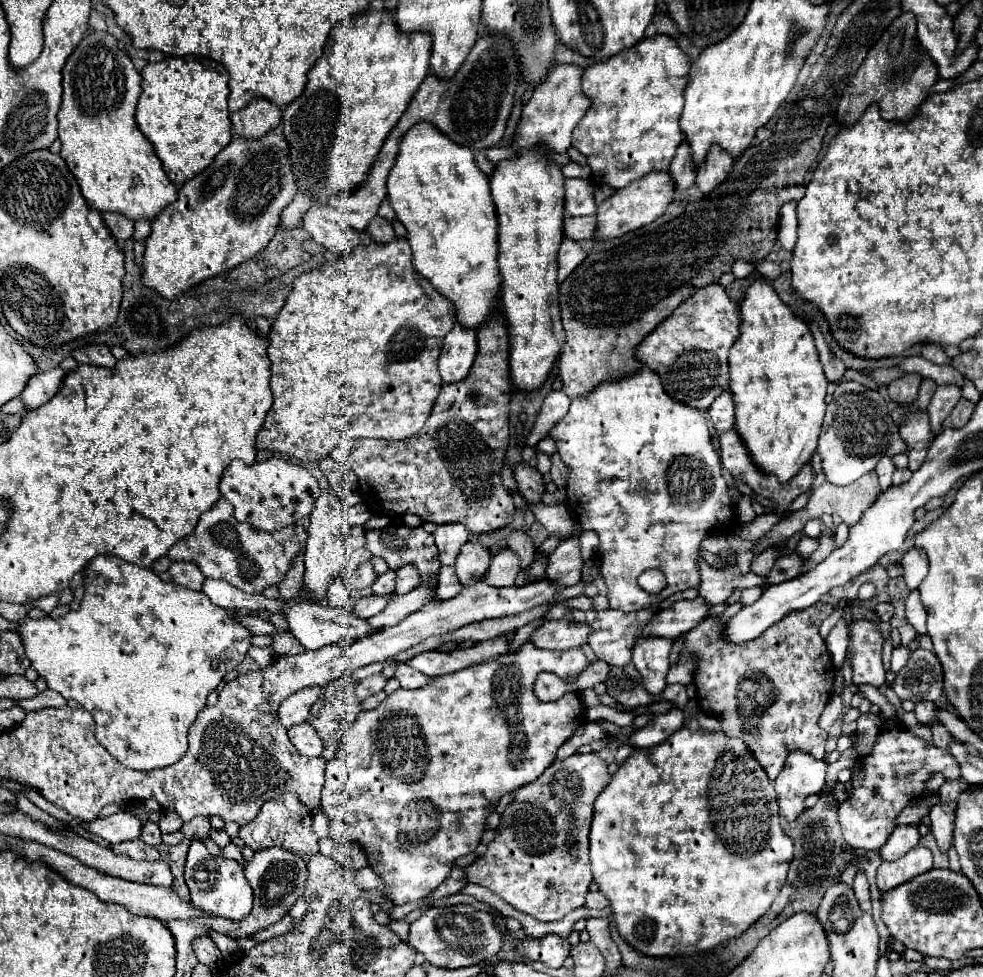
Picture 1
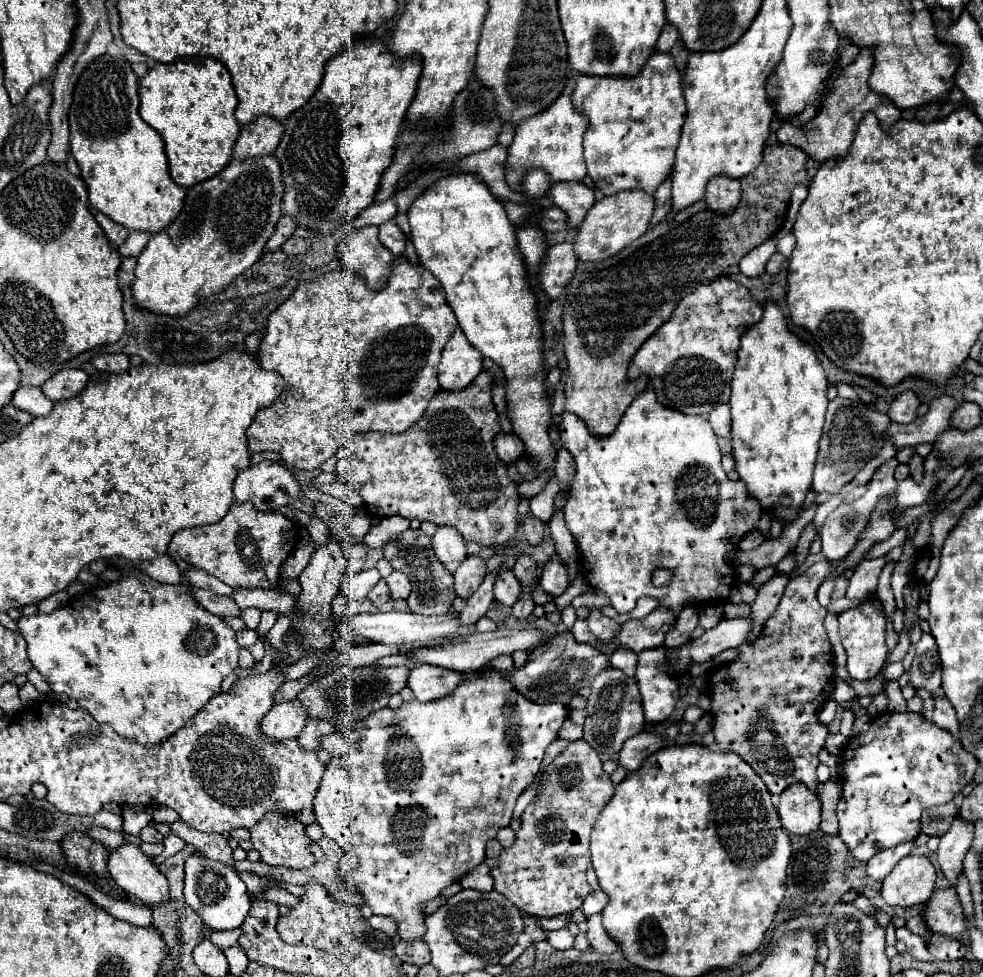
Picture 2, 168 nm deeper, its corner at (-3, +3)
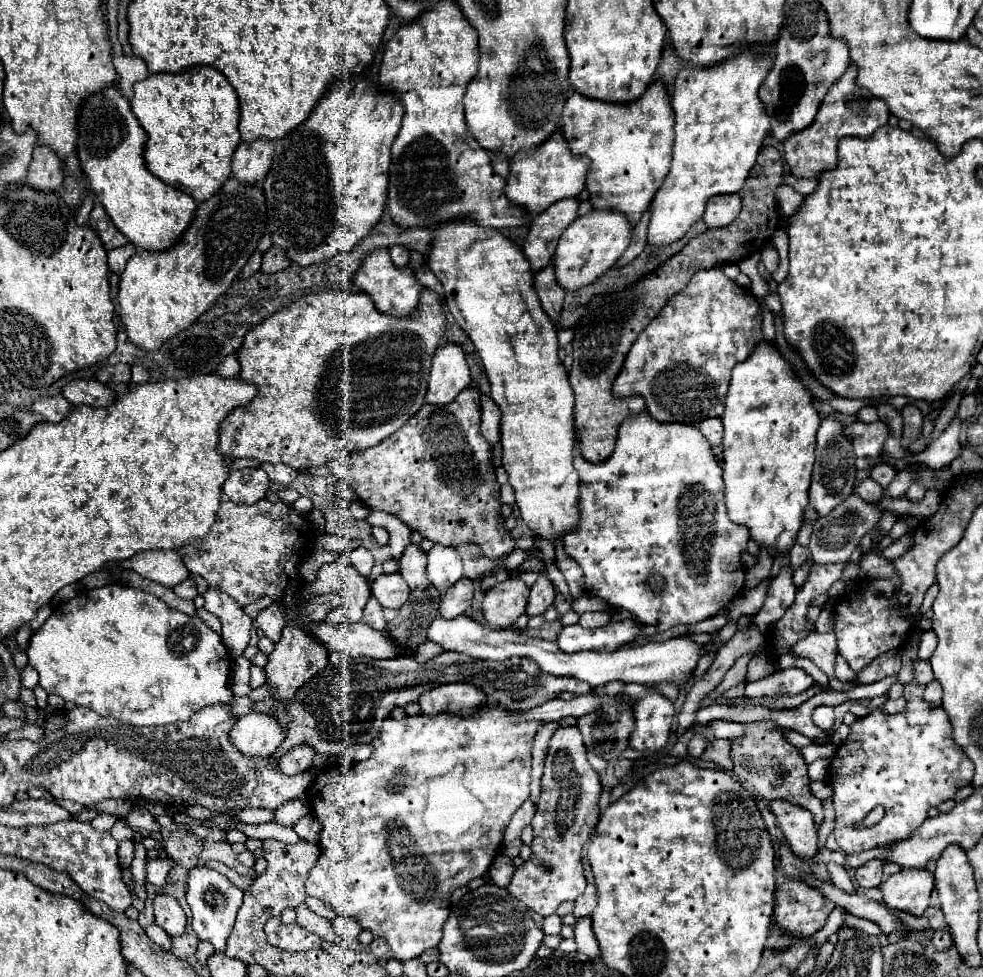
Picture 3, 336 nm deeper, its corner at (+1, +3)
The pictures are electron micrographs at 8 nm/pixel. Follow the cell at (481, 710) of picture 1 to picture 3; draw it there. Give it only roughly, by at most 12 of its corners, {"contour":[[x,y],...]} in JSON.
{"contour":[[385,720],[309,788],[307,896],[413,960],[529,798],[537,722]]}

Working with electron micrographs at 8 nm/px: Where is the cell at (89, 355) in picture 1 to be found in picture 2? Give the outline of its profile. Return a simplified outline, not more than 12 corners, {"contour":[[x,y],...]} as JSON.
{"contour":[[101,354],[91,364],[101,372],[125,372],[127,354]]}

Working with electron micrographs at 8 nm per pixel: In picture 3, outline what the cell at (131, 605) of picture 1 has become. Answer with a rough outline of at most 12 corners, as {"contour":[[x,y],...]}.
{"contour":[[109,584],[31,636],[47,694],[133,726],[233,700],[201,618]]}

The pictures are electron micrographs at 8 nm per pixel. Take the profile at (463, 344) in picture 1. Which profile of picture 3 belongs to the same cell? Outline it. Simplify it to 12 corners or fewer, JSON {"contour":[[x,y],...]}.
{"contour":[[463,350],[433,356],[425,402],[449,404],[471,386]]}

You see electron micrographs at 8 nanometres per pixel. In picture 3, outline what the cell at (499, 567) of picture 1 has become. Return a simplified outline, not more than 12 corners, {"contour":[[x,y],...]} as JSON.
{"contour":[[511,578],[483,598],[483,618],[509,628],[525,614],[529,586]]}

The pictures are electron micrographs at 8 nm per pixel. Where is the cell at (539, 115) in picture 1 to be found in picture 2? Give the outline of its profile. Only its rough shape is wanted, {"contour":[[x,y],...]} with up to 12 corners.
{"contour":[[573,78],[543,112],[521,120],[507,184],[529,168],[551,182],[583,180],[589,118],[571,102]]}

